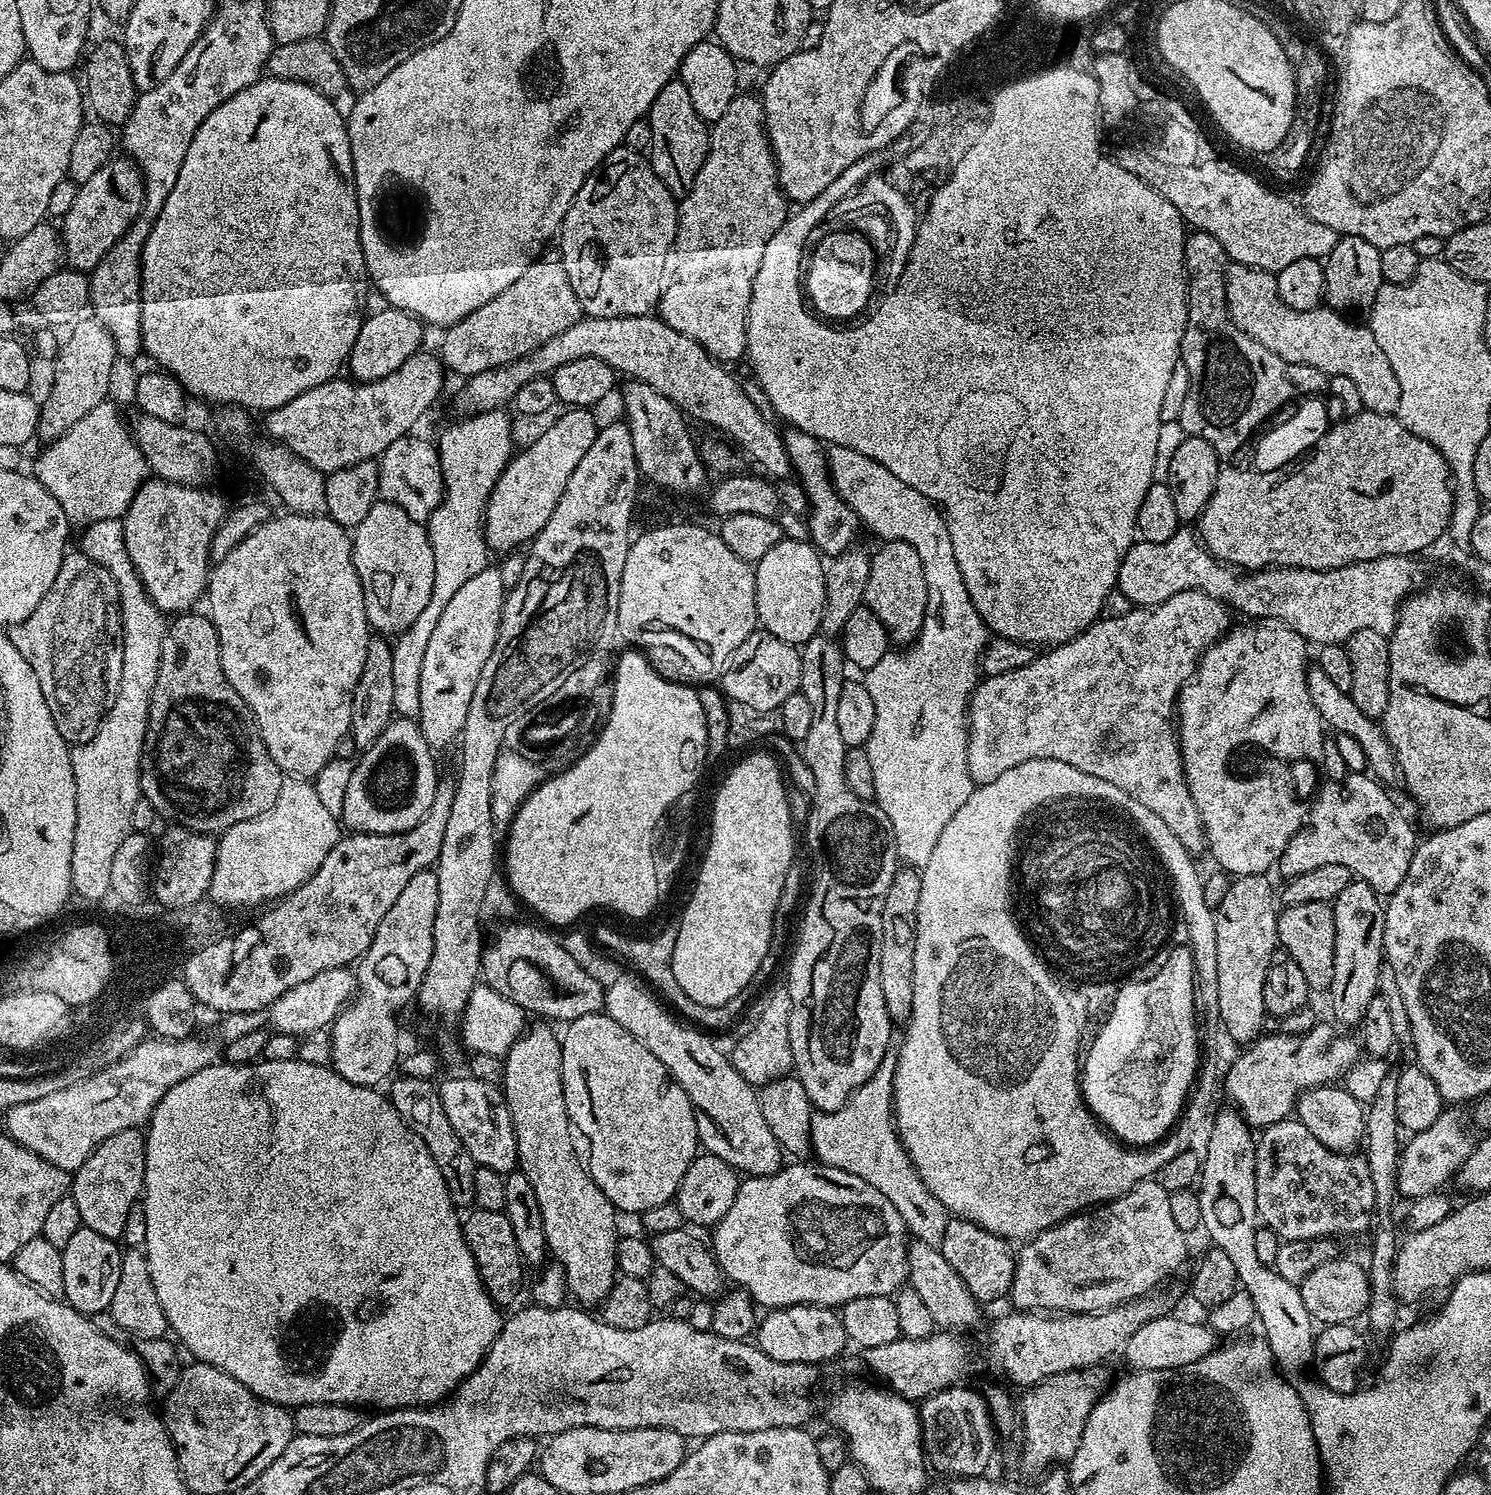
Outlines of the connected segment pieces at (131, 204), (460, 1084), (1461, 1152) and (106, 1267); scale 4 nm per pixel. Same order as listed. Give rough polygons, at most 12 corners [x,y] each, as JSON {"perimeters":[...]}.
{"perimeters":[[[113,158],[76,189],[58,232],[91,273],[144,208],[144,179]],[[469,1074],[438,1084],[477,1166],[520,1163],[503,1091]],[[1456,1108],[1407,1137],[1394,1187],[1441,1191],[1472,1152]],[[83,1226],[62,1250],[63,1299],[111,1309],[122,1250]]]}

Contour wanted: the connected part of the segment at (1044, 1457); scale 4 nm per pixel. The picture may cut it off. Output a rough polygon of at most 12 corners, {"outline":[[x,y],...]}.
{"outline":[[1107,1367],[1048,1376],[1018,1400],[1020,1468],[1071,1461]]}

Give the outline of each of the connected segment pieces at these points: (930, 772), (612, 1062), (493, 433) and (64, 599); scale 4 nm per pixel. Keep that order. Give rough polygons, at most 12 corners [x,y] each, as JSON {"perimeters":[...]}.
{"perimeters":[[[827,445],[865,529],[918,550],[922,630],[862,676],[897,857],[930,862],[974,787],[968,702],[990,633],[943,511]],[[604,1012],[562,1032],[588,1173],[621,1213],[675,1197],[686,1090]],[[507,411],[438,439],[444,501],[426,521],[434,590],[392,644],[394,706],[416,718],[446,602],[489,567],[484,505],[514,455]],[[65,555],[7,629],[58,734],[85,744],[122,682],[110,570]]]}

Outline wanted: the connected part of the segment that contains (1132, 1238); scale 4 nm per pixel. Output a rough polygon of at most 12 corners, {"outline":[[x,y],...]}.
{"outline":[[1154,1178],[1016,1252],[1011,1307],[1101,1312],[1188,1256]]}

